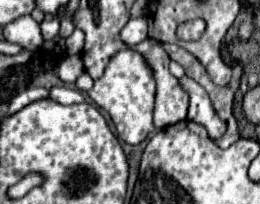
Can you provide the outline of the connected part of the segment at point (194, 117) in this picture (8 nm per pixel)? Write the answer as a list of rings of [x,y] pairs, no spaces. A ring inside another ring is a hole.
[[[182,76],[178,82],[188,92],[188,98],[190,98],[188,120],[202,124],[208,130],[208,134],[210,134],[212,140],[220,138],[226,132],[226,124],[216,116],[206,90],[196,80],[192,80],[188,76]]]

